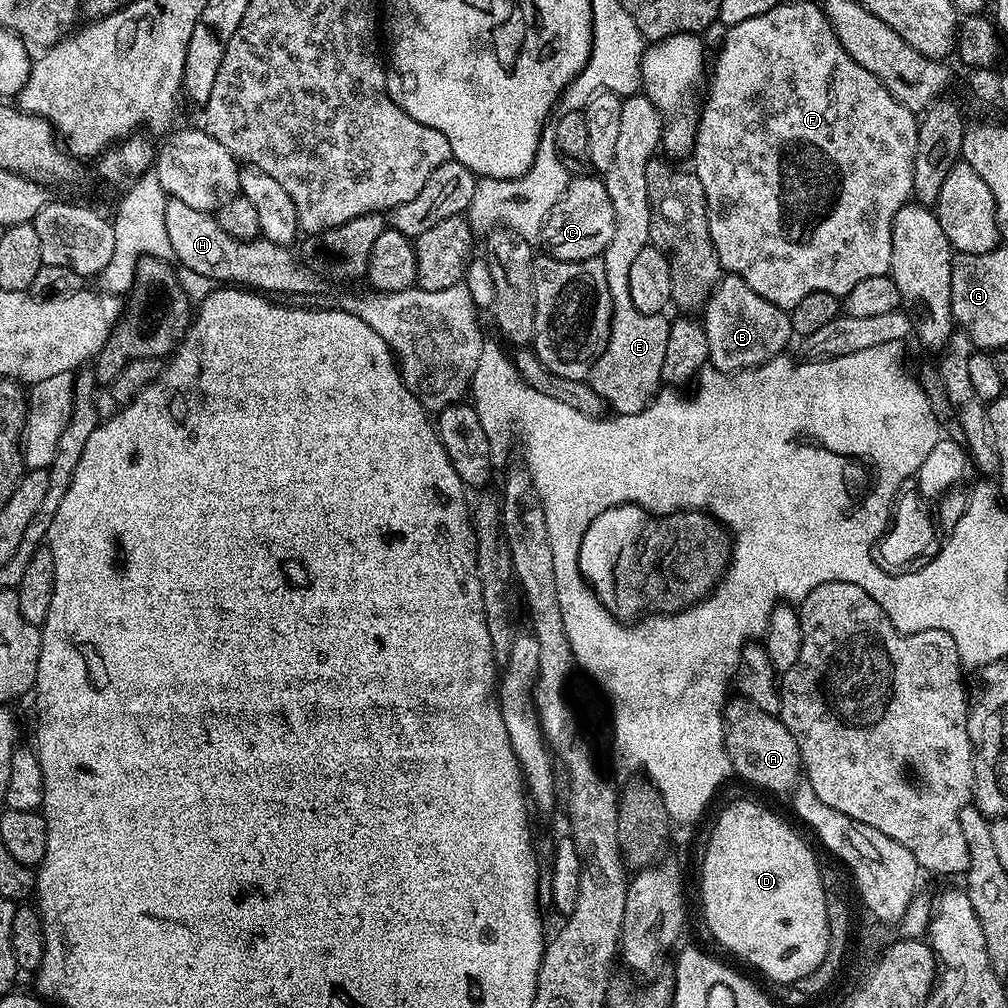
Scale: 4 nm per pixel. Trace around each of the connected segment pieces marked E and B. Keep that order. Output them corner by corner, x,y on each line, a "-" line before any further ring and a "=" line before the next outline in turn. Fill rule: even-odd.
643,94
626,96
622,99
622,114
618,114
618,147
614,149
614,166
603,177
606,190
610,194
610,206
614,206
614,238
602,253
606,270
606,286
610,286
612,299
612,329
608,335
608,344
594,362
588,373
587,383
604,399
616,416
639,414
651,402
662,388
662,358
666,358
666,334
670,323
667,315
642,314
638,306
630,299
630,265
634,257
648,246
650,234
650,198
647,196
646,166
657,155
661,147
662,114
=
724,274
715,286
715,295
720,296
745,296
748,304
752,309
749,312
708,312
705,311
702,316
706,342
708,343
708,364
713,368
723,372
742,372
746,368
756,368
766,361
774,359
775,356
781,355
788,344
788,339
793,339
792,317
787,311
770,302
761,296
753,296
750,286
742,282
742,278
731,274

